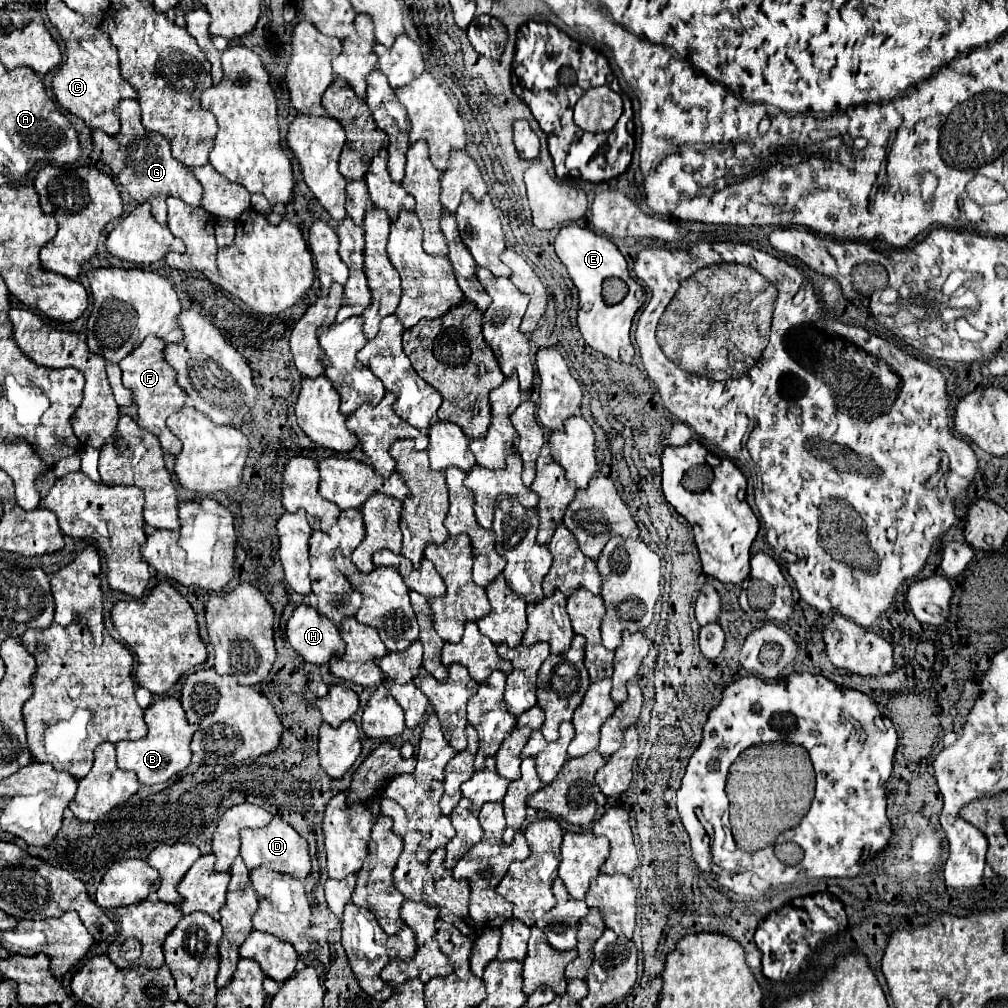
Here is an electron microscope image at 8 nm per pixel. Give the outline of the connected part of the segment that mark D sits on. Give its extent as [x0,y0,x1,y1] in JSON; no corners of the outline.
[240,817,310,879]

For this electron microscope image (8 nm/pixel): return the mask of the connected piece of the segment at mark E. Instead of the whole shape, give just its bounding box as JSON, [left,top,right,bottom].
[556,225,646,363]

